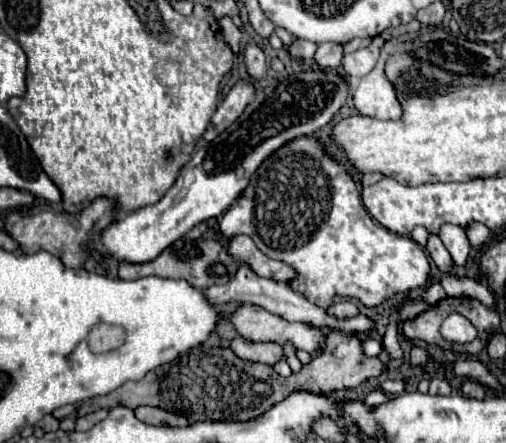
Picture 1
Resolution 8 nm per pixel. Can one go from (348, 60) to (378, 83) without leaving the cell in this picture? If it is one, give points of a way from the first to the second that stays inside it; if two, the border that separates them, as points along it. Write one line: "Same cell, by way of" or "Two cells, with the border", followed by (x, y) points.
Two cells, with the border (356, 80), (368, 75), (368, 72), (371, 72), (376, 67), (381, 47), (387, 40)

